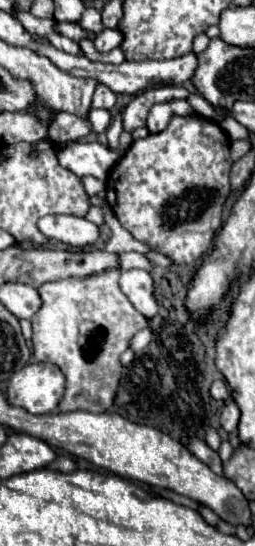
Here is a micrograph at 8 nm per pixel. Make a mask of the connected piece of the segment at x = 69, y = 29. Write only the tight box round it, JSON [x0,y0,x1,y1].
[53,22,95,42]

